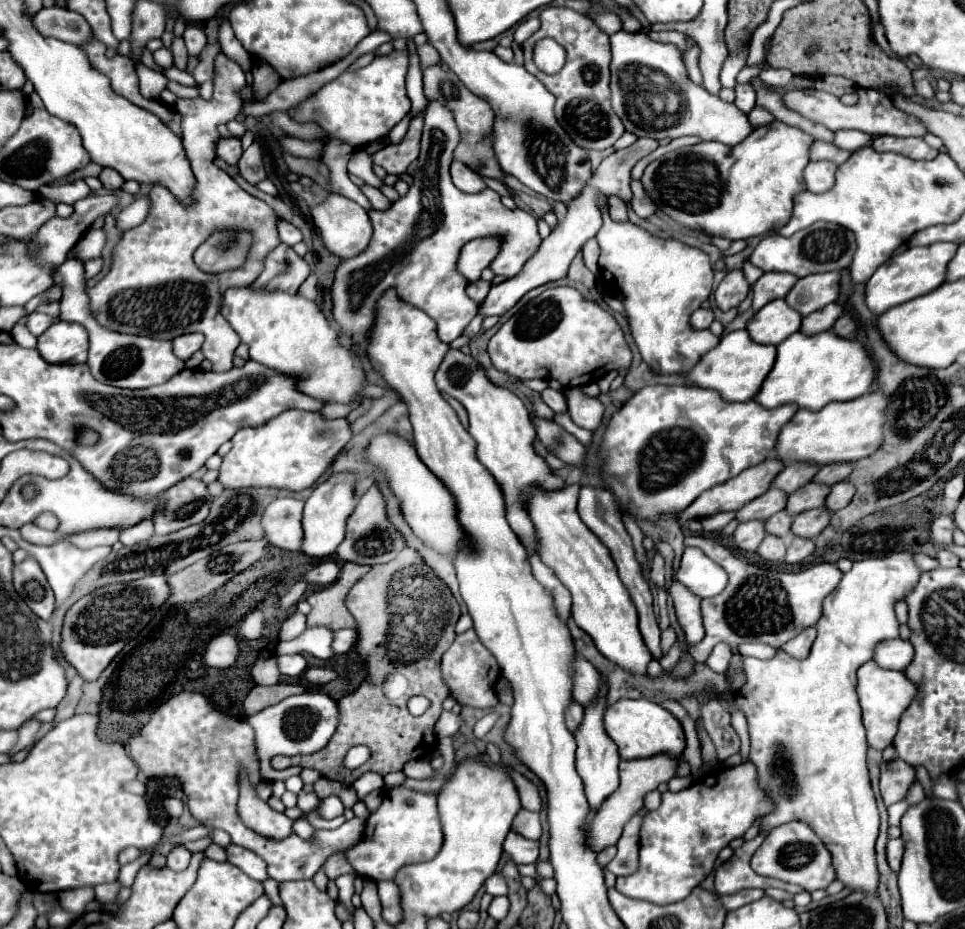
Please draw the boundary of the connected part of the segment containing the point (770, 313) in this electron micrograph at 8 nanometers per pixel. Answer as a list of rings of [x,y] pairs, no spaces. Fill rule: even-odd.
[[[774,299],[764,305],[748,323],[748,333],[756,343],[778,345],[802,325],[802,315],[792,309],[784,299]]]

